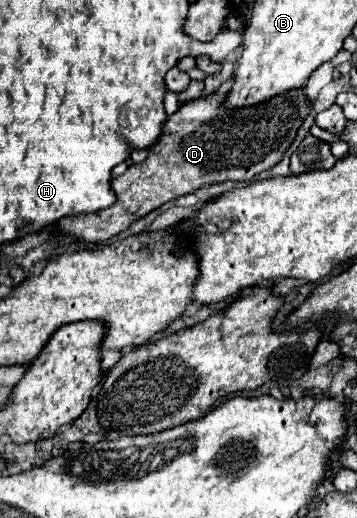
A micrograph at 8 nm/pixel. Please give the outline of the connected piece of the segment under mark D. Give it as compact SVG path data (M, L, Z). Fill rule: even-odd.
M302 87L276 95L268 103L260 103L260 107L246 107L240 111L224 111L220 103L220 95L208 95L180 105L178 111L164 121L162 135L148 149L146 161L130 165L124 175L112 179L110 185L116 193L116 203L96 215L61 219L56 223L56 233L72 235L88 243L102 243L128 229L132 221L148 215L156 207L204 185L250 181L256 173L270 169L282 159L282 153L294 141L298 127L312 107L312 101L304 97ZM98 224L100 226L95 226L93 232L94 225Z

